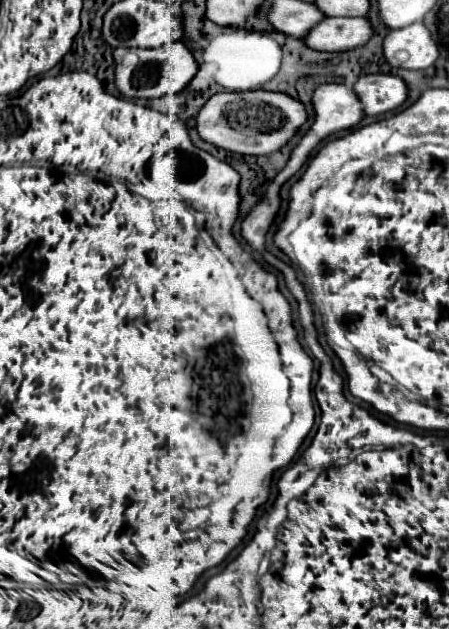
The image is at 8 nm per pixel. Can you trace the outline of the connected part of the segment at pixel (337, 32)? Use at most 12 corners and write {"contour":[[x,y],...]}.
{"contour":[[325,17],[303,37],[315,51],[349,51],[371,35],[365,17]]}

